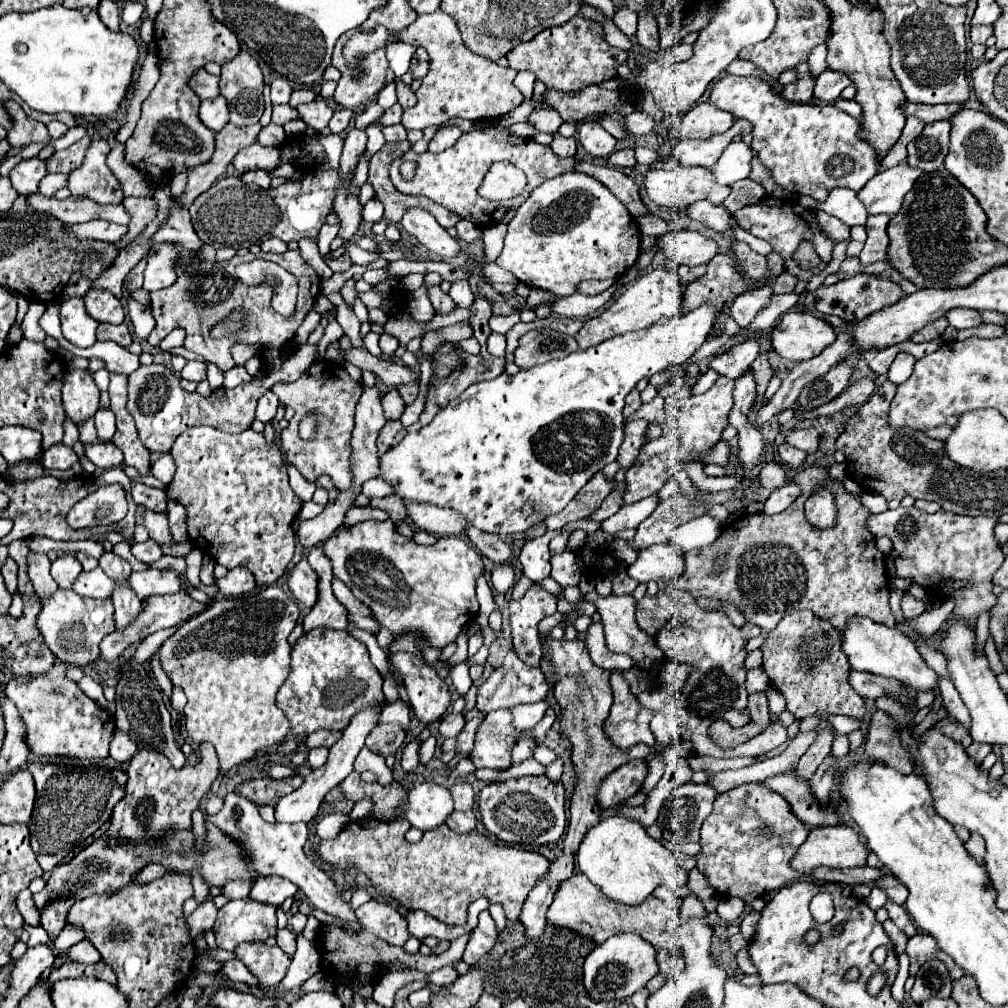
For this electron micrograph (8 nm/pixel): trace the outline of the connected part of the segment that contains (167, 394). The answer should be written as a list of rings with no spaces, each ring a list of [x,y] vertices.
[[[306,344],[300,346],[300,350],[296,354],[292,354],[280,370],[272,370],[270,374],[264,376],[256,376],[252,382],[248,384],[240,384],[232,390],[228,388],[220,388],[216,392],[212,392],[208,398],[202,398],[200,394],[192,394],[180,388],[180,378],[166,368],[164,364],[150,364],[150,366],[140,366],[136,372],[132,372],[128,376],[128,410],[136,422],[138,428],[138,436],[142,440],[142,444],[150,450],[150,452],[170,452],[170,446],[174,444],[174,440],[188,428],[192,426],[200,426],[200,424],[208,424],[214,426],[218,430],[224,432],[242,432],[246,428],[250,428],[250,424],[254,422],[254,412],[256,412],[256,402],[258,398],[270,390],[276,382],[294,382],[300,378],[300,374],[314,362],[318,354],[318,346],[316,344]]]

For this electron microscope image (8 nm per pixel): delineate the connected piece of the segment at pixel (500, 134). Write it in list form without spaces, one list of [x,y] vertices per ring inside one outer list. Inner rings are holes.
[[[496,124],[496,126],[464,132],[462,138],[458,138],[458,142],[452,148],[448,148],[448,150],[444,150],[440,154],[432,154],[432,152],[416,154],[414,150],[410,150],[408,154],[404,154],[402,158],[396,158],[392,162],[390,180],[400,192],[428,196],[434,202],[438,202],[440,206],[444,206],[450,212],[458,214],[460,218],[474,222],[474,226],[478,226],[480,230],[486,230],[486,228],[492,228],[492,226],[500,224],[504,214],[510,208],[518,208],[528,198],[528,194],[536,186],[540,186],[544,180],[560,176],[564,172],[574,172],[576,164],[578,164],[576,156],[560,158],[560,156],[556,156],[552,152],[550,146],[538,144],[532,138],[518,138],[518,136],[510,134],[508,128]],[[500,160],[508,160],[516,168],[520,168],[526,174],[528,184],[526,184],[526,190],[516,198],[510,198],[510,200],[504,200],[504,202],[488,202],[488,200],[484,200],[484,198],[480,198],[476,194],[476,188],[482,182],[484,174],[490,170],[490,166],[494,162],[500,162]],[[404,162],[416,162],[416,174],[414,174],[412,180],[404,180],[402,174],[400,174],[400,166]]]

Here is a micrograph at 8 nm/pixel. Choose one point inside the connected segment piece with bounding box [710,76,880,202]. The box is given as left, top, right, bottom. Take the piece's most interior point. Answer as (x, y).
(810, 149)

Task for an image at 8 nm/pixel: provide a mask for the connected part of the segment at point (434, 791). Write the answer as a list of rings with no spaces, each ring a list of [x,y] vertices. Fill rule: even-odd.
[[[420,778],[406,792],[410,806],[402,818],[420,830],[432,830],[444,824],[454,812],[454,798],[450,798],[450,788],[446,786]]]

